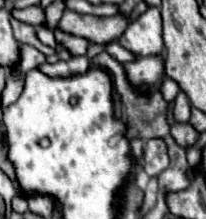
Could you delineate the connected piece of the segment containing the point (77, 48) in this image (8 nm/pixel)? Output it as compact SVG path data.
M54 29L54 35L58 43L62 43L72 55L86 55L86 49L88 49L88 41L82 39L82 37L72 37L60 29Z

